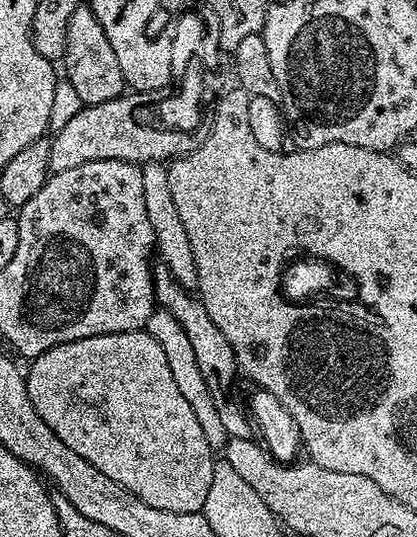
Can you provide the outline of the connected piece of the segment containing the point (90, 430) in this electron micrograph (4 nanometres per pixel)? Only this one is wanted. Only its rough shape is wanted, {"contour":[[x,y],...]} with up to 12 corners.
{"contour":[[146,330],[30,360],[41,421],[169,513],[217,459]]}

